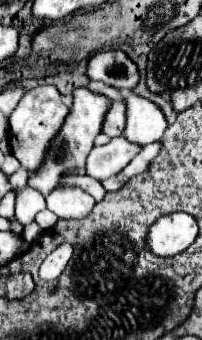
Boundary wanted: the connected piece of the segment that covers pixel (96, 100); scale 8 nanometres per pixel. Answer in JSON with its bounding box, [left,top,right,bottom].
[29,87,113,197]

